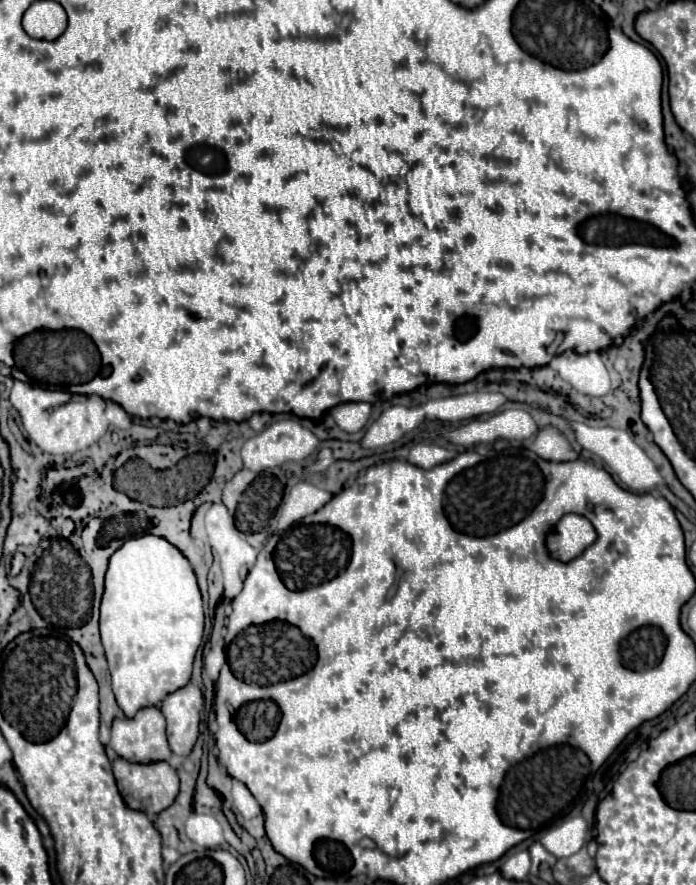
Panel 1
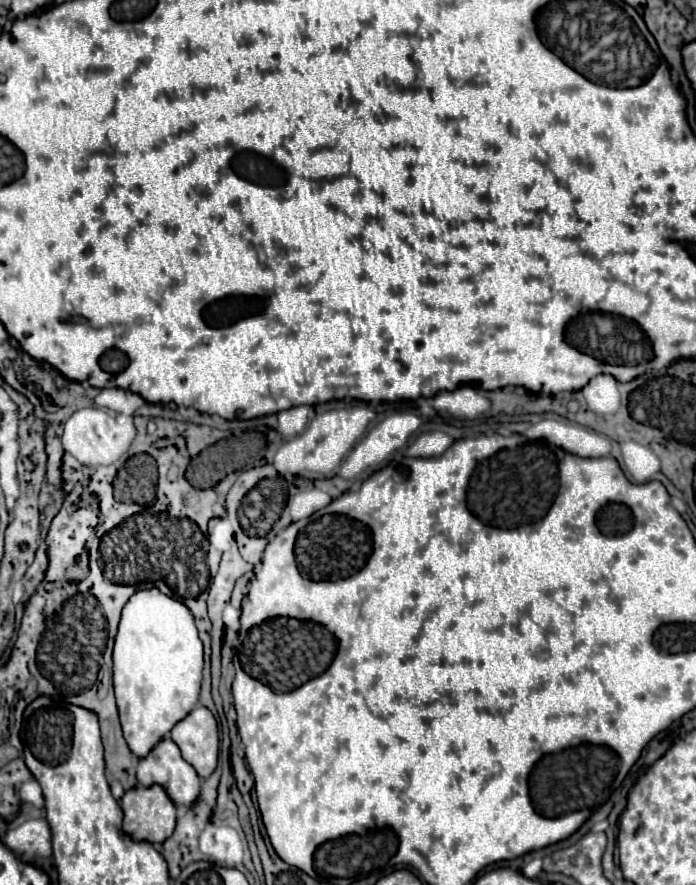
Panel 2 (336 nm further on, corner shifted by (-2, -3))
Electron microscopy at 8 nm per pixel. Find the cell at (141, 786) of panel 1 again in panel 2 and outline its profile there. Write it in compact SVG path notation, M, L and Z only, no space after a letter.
M158 784L126 790L120 806L124 810L122 828L134 840L164 842L176 826L176 806Z

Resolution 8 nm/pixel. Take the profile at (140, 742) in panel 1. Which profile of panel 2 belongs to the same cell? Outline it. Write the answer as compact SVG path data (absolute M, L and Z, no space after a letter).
M162 738L148 756L138 760L138 782L142 786L160 784L174 800L174 804L190 806L200 792L200 778L196 770L180 756L172 738Z

